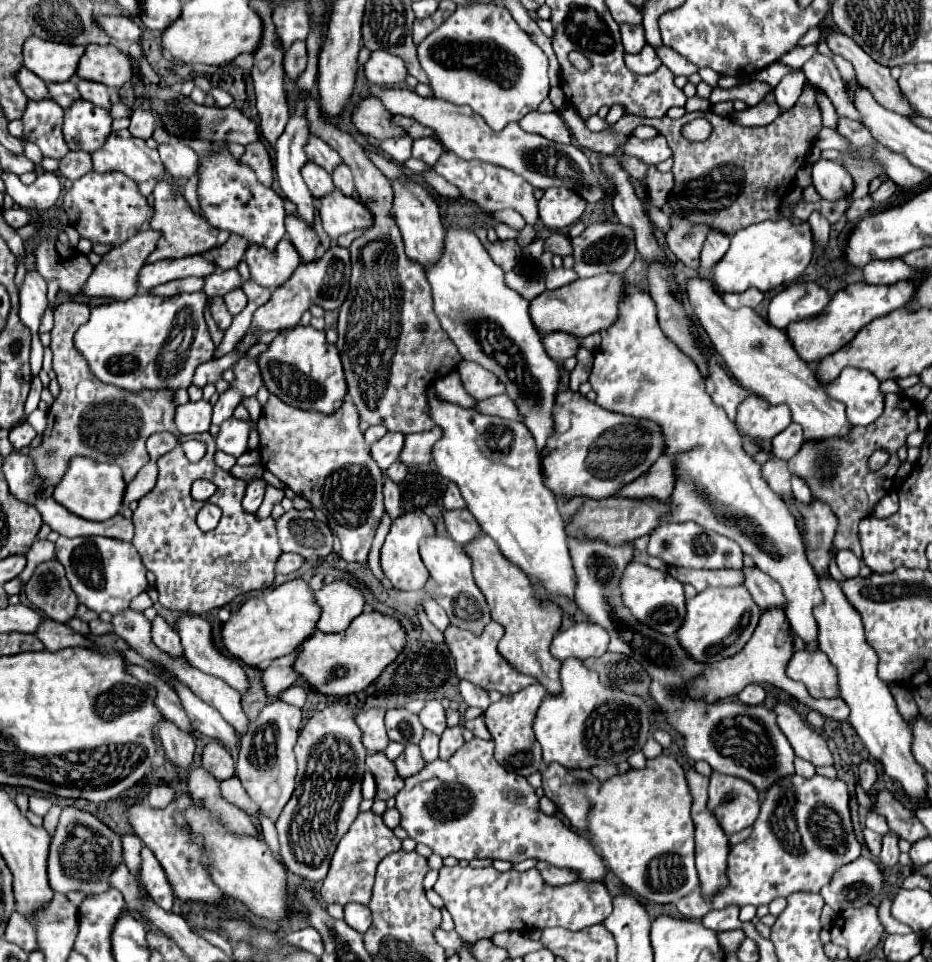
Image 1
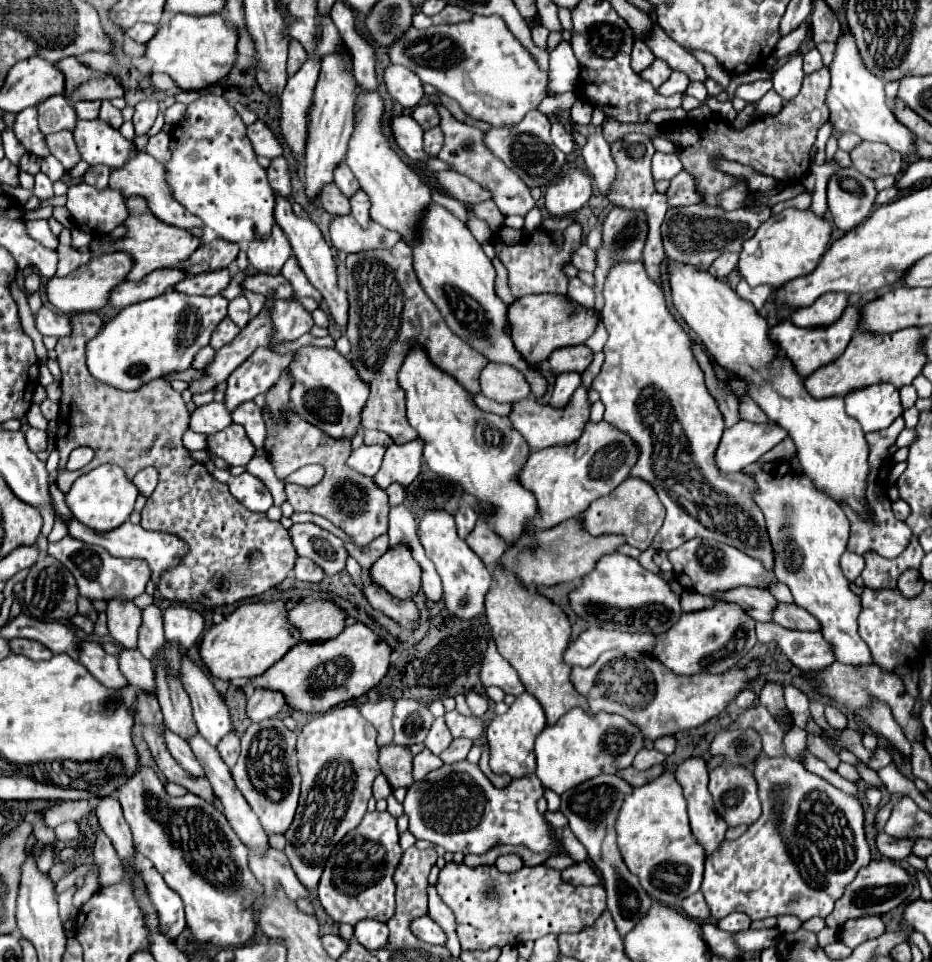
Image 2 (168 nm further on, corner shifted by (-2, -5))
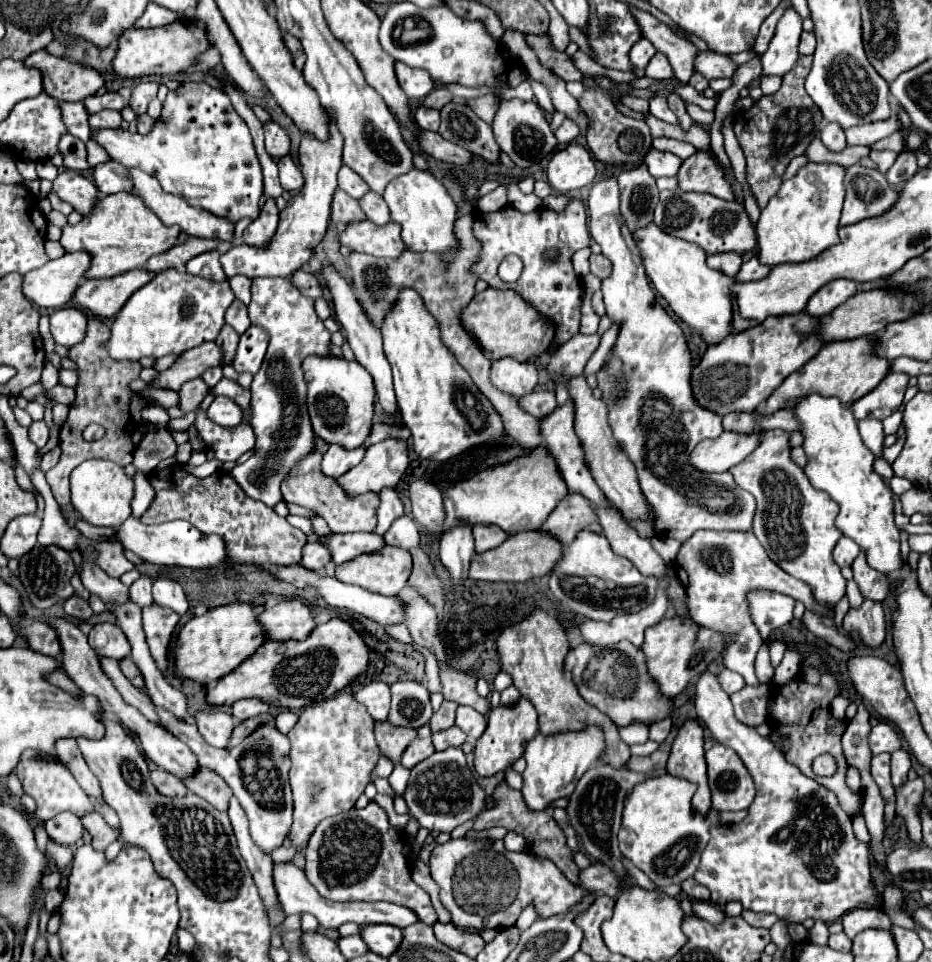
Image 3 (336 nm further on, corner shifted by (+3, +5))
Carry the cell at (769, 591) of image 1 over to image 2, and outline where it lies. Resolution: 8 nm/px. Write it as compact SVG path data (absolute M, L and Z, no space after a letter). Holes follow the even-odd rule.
M780 603L780 607L776 607L774 621L792 631L822 631L818 619L808 615L808 611L804 611L798 605Z

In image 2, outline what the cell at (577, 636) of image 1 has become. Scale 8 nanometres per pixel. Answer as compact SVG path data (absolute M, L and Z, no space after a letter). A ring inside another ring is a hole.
M602 627L586 629L580 633L576 641L570 643L570 649L566 651L566 663L588 667L596 663L596 659L610 649L616 649L620 653L646 653L652 651L656 643L656 637L652 633L624 633L624 631L608 631Z

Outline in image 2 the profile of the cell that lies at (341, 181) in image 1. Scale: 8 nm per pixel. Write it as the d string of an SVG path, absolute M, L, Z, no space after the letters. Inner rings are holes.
M358 191L352 199L352 217L362 225L362 227L368 227L370 223L370 199L364 191Z

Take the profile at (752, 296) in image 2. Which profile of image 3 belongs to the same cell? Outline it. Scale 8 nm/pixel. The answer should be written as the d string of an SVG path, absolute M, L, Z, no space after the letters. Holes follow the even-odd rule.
M753 257L753 259L749 259L749 261L745 261L745 263L741 265L741 269L739 269L735 281L739 281L739 283L759 281L759 279L767 277L767 273L769 273L769 267L761 265L761 263L757 261L757 257Z

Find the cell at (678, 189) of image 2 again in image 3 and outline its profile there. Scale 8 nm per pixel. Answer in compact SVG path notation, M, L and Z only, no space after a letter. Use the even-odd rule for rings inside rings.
M697 151L689 159L683 161L679 173L677 173L679 189L681 191L699 191L699 193L711 193L719 199L733 201L733 193L729 183L723 179L721 169L717 163L703 151Z

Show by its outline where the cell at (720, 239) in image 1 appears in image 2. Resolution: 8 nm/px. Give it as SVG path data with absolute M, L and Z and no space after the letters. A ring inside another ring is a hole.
M722 255L720 259L716 259L716 263L712 263L708 271L718 279L726 279L736 269L736 265L738 265L738 255Z

